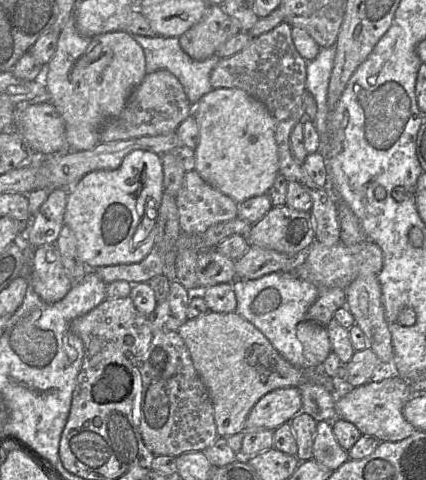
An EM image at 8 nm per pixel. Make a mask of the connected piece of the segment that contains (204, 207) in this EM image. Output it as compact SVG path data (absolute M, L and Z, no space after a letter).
M195 169L185 173L175 201L181 231L186 233L203 234L211 226L233 220L238 216L238 203L207 183Z

